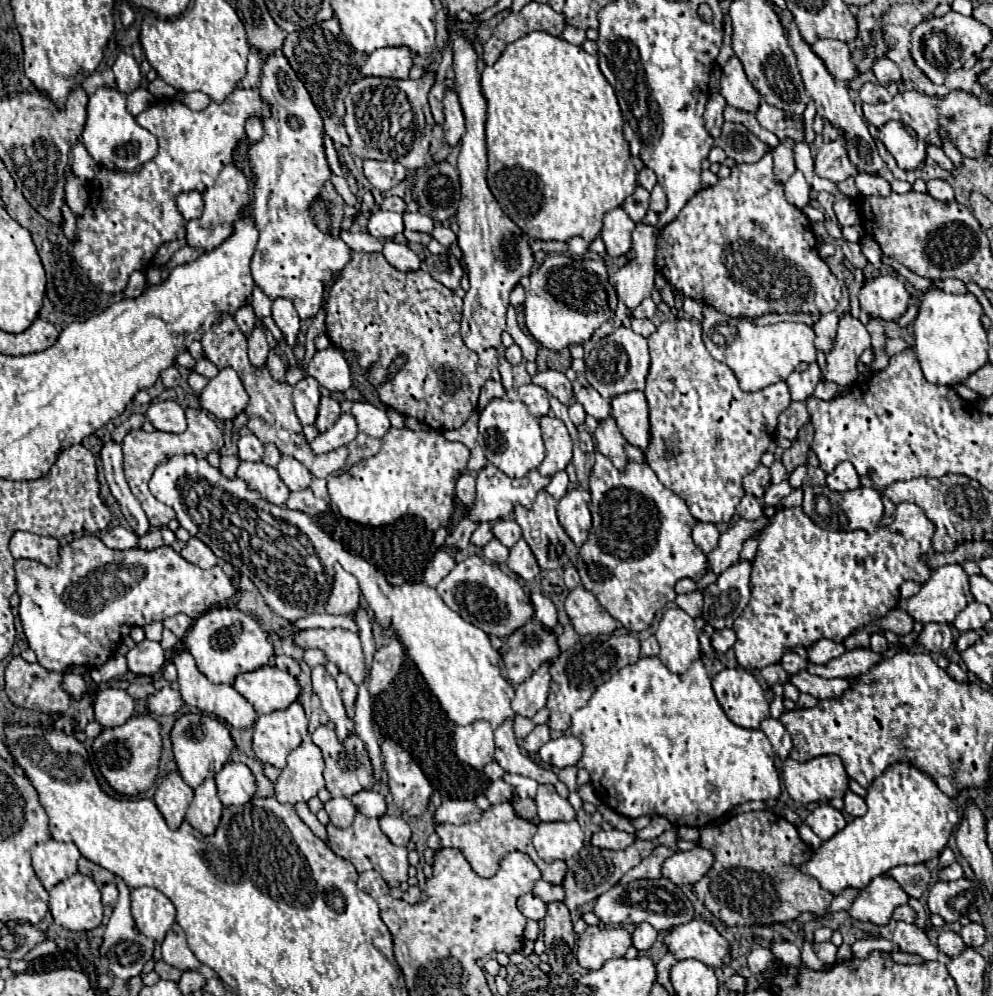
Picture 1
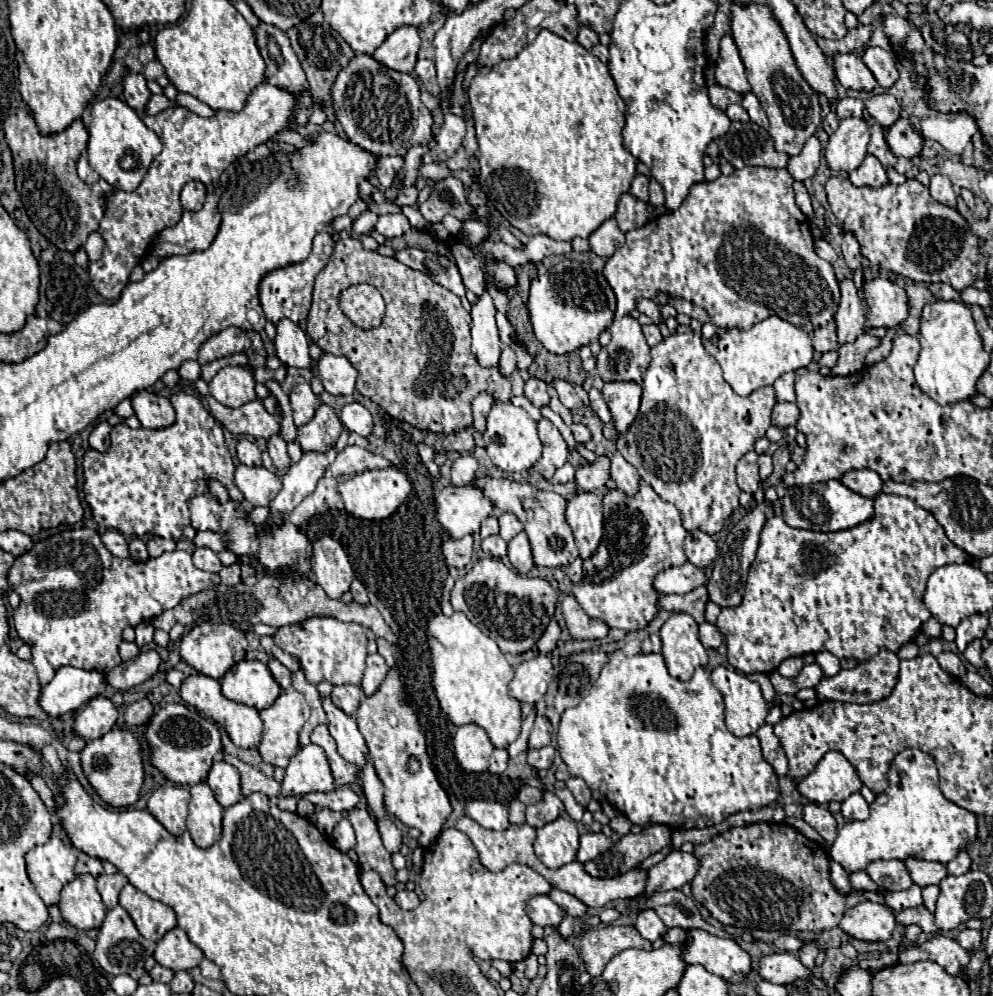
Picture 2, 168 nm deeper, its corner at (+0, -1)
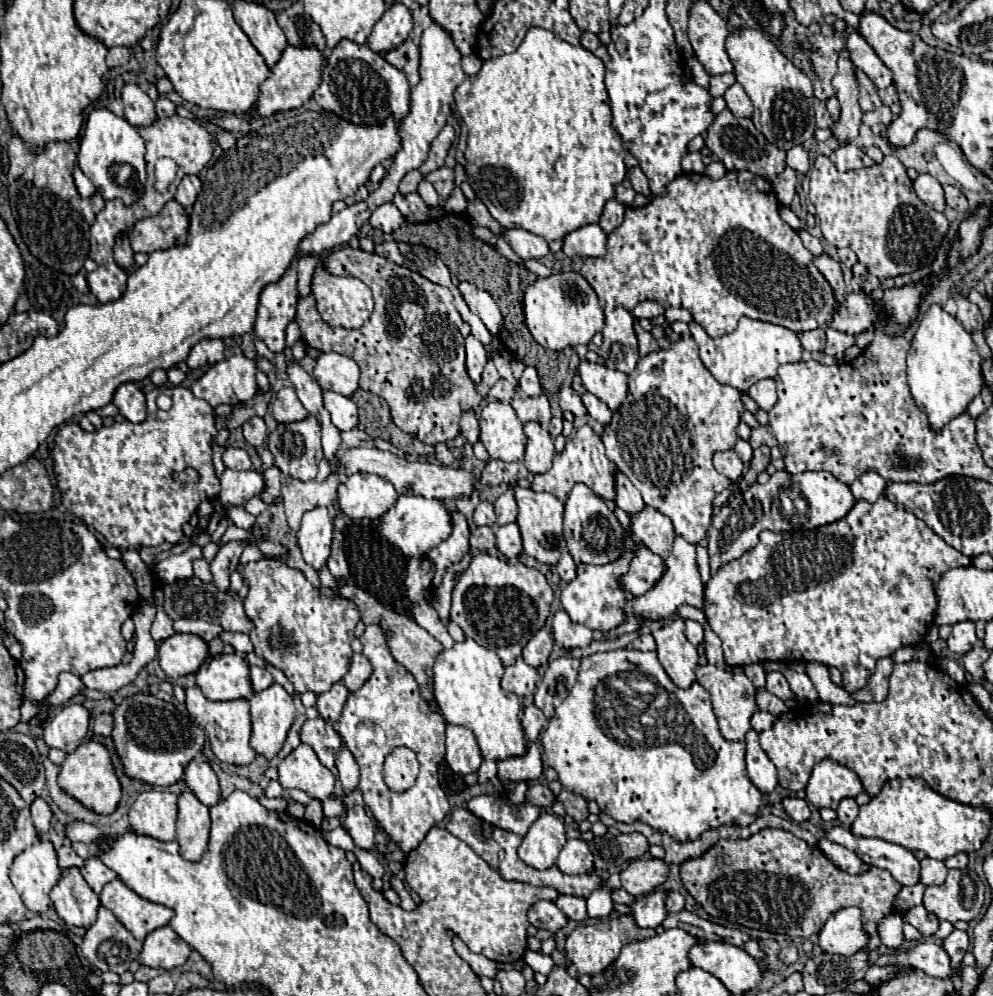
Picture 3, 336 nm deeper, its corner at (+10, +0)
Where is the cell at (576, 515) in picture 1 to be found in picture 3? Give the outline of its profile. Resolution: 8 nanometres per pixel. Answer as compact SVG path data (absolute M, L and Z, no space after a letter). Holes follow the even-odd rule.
M576 484L564 506L566 506L566 510L564 510L564 538L568 544L568 552L572 554L576 564L580 564L580 562L610 564L622 556L622 552L624 552L622 524L618 522L616 514L606 506L606 502L600 496L596 496L586 484ZM612 532L614 532L614 550L610 550Z

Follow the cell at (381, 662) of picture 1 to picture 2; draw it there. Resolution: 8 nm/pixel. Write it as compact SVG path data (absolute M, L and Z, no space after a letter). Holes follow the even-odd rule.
M378 653L368 655L366 671L364 671L364 679L362 679L362 691L366 695L374 695L378 691L378 687L382 685L382 681L386 679L386 673L388 673L388 665L386 665L384 657Z

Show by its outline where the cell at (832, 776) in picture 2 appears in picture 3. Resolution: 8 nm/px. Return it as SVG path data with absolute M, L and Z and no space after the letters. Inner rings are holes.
M822 760L816 764L806 786L806 798L816 808L836 810L842 798L856 798L860 792L864 792L864 788L856 772L834 760Z

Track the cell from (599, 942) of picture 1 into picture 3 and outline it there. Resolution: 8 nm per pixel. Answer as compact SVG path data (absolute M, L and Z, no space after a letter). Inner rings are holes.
M624 914L624 916L616 916L604 922L598 922L594 926L578 926L568 938L566 938L566 960L568 960L568 972L572 978L580 978L584 974L588 976L598 976L602 974L620 954L622 946L634 940L644 940L644 938L652 938L656 936L656 930L652 928L640 928L634 920L632 914Z

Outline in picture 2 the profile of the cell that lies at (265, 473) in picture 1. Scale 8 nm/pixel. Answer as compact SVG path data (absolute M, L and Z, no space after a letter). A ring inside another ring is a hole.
M242 463L236 467L234 483L252 507L268 507L282 489L280 475L268 471L266 467L248 467Z

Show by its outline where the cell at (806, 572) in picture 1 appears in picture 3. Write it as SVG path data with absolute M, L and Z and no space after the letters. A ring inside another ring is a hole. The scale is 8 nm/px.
M880 496L874 504L866 500L858 500L852 510L832 522L824 524L814 530L792 530L792 532L760 532L760 542L750 548L746 554L740 558L724 564L718 568L716 574L712 574L710 582L704 588L704 614L712 626L712 630L718 634L722 640L722 650L724 650L724 660L728 666L748 666L754 662L820 662L824 666L834 666L842 672L842 688L850 694L862 690L870 678L870 674L876 668L878 658L892 656L898 648L902 646L916 646L928 632L928 628L934 622L936 606L938 606L938 596L936 596L936 582L938 578L958 566L970 566L970 558L962 556L962 552L954 550L948 546L936 532L930 532L922 520L918 520L912 512L906 512L902 508L896 508L886 496Z

